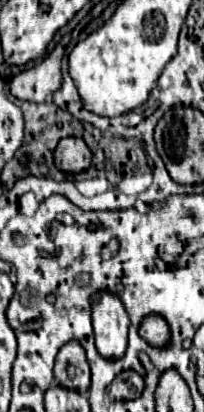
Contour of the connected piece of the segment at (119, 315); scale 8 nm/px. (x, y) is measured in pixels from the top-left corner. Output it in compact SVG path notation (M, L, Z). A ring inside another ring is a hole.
M112 293L92 295L92 325L96 349L104 359L120 359L128 343L128 313L122 301Z

